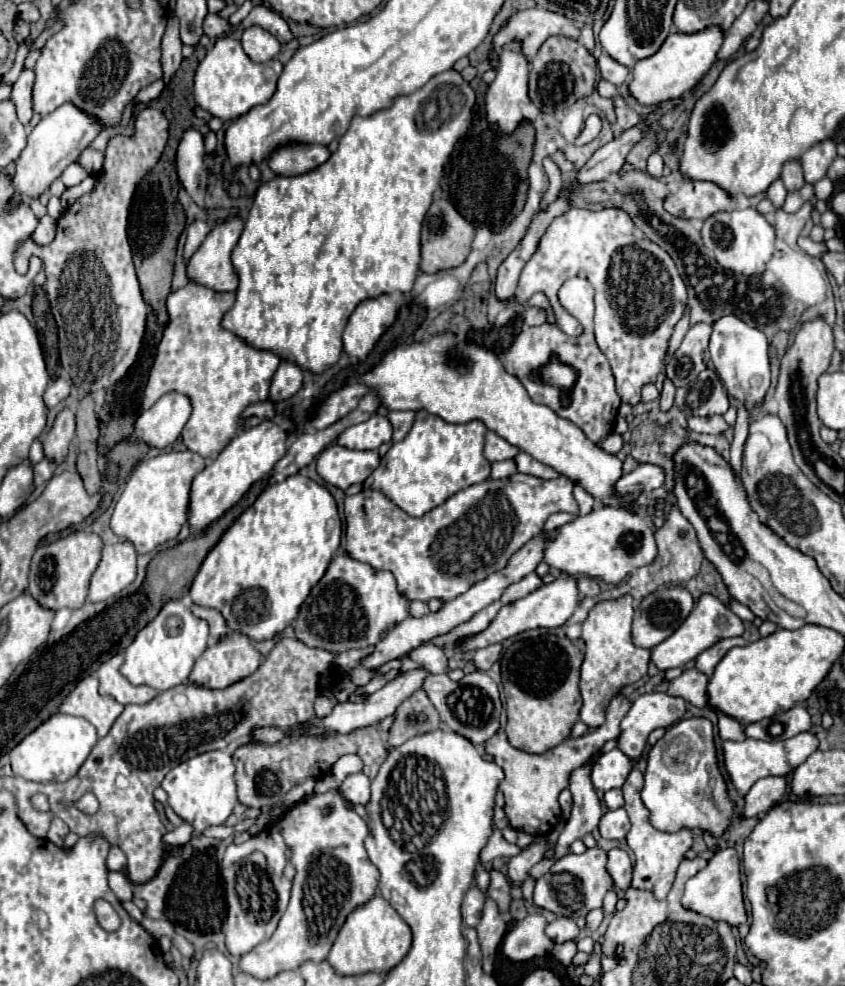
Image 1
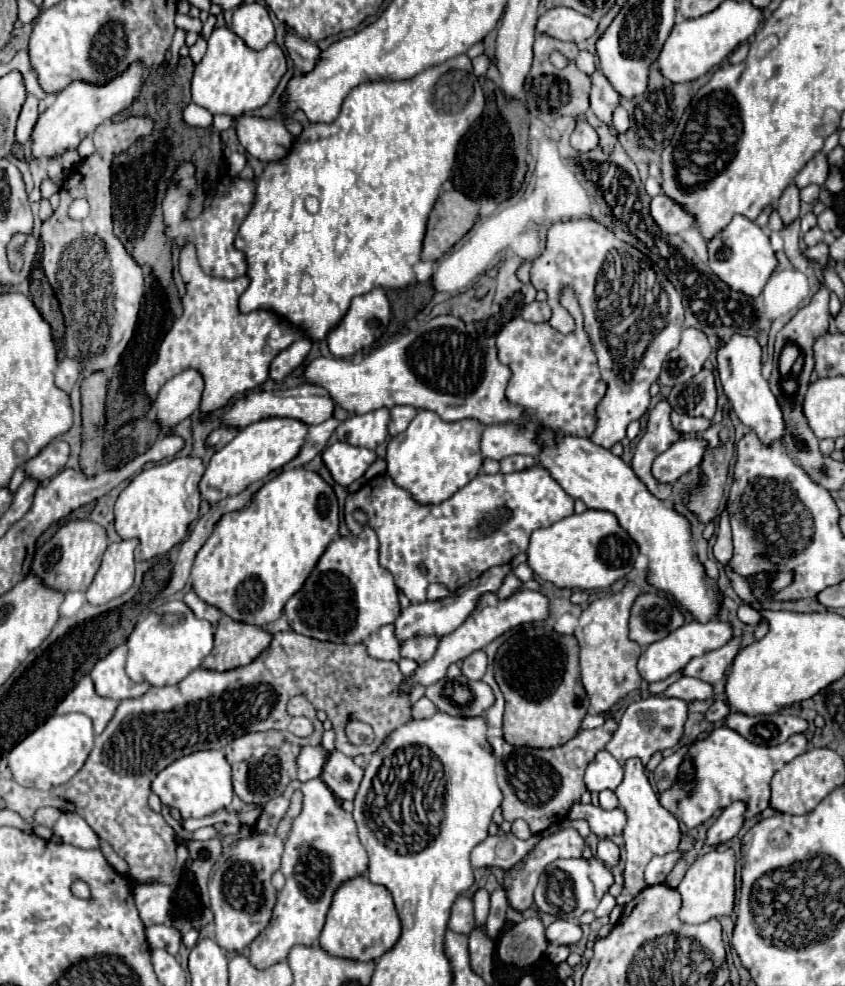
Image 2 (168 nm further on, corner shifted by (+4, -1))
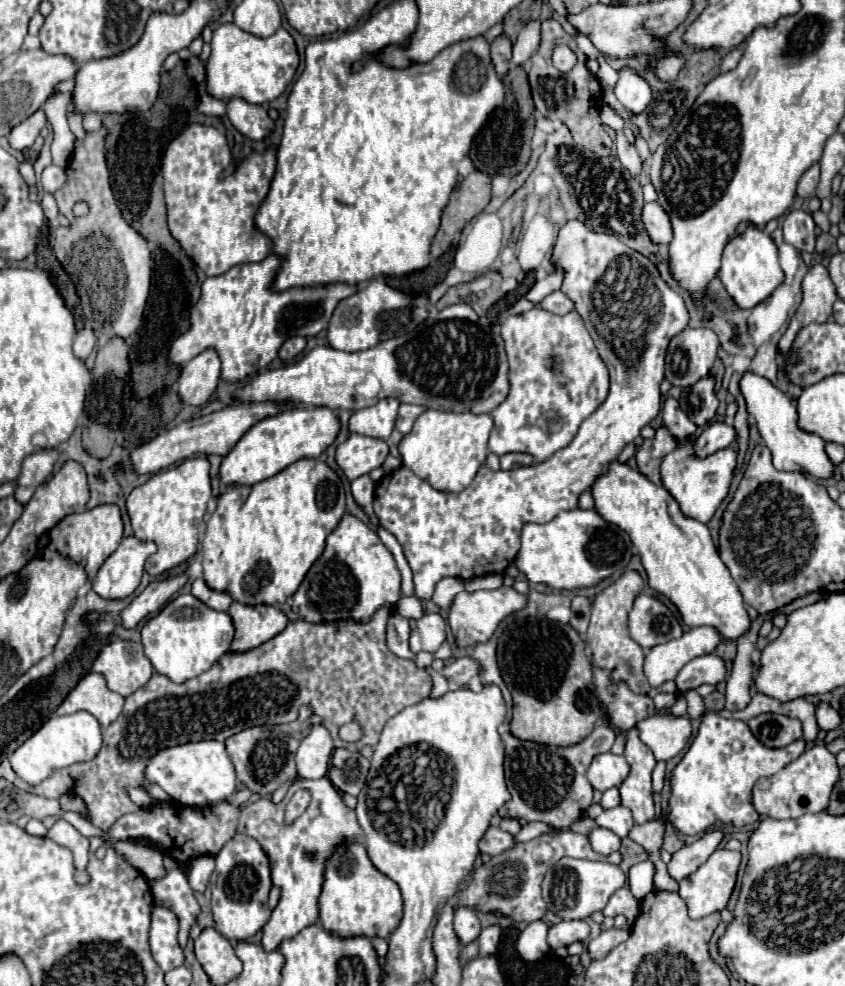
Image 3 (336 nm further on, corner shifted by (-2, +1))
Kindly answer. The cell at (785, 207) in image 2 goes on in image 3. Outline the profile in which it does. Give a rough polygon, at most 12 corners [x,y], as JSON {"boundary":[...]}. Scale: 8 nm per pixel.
{"boundary":[[790,211],[784,241],[812,253],[816,225],[806,211]]}

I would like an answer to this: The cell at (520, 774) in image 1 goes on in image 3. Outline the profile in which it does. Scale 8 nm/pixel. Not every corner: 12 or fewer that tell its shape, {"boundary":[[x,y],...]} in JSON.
{"boundary":[[502,725],[500,817],[570,827],[592,803],[586,769],[616,731],[550,747]]}

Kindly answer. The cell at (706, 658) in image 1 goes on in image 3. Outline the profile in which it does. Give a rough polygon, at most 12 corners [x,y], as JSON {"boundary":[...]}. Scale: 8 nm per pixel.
{"boundary":[[710,653],[686,663],[674,681],[678,691],[716,685],[724,661]]}

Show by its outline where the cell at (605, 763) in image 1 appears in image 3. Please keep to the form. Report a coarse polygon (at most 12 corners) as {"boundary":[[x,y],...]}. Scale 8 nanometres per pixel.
{"boundary":[[600,753],[588,767],[594,789],[618,787],[630,765],[622,755]]}

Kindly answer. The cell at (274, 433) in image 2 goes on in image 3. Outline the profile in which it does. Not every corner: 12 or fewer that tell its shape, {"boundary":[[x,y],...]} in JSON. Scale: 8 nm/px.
{"boundary":[[286,407],[222,459],[226,485],[254,485],[338,437],[328,407]]}

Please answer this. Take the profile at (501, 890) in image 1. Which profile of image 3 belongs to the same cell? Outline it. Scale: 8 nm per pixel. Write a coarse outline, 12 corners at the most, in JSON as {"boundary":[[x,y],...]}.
{"boundary":[[500,927],[482,929],[480,957],[492,957],[498,947]]}

